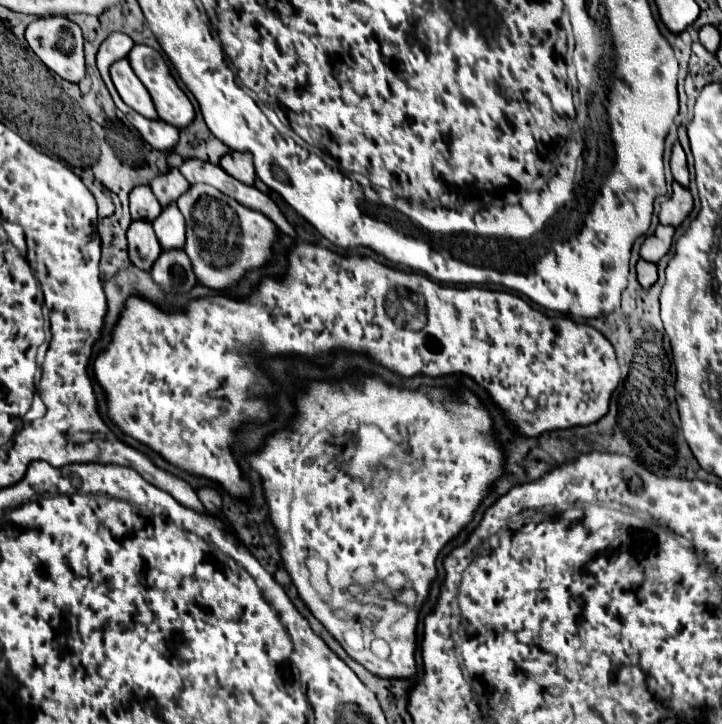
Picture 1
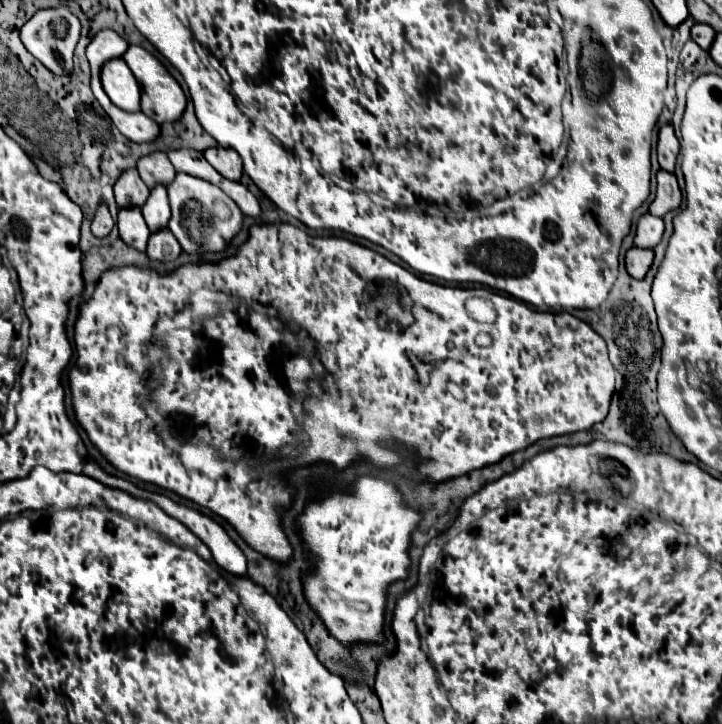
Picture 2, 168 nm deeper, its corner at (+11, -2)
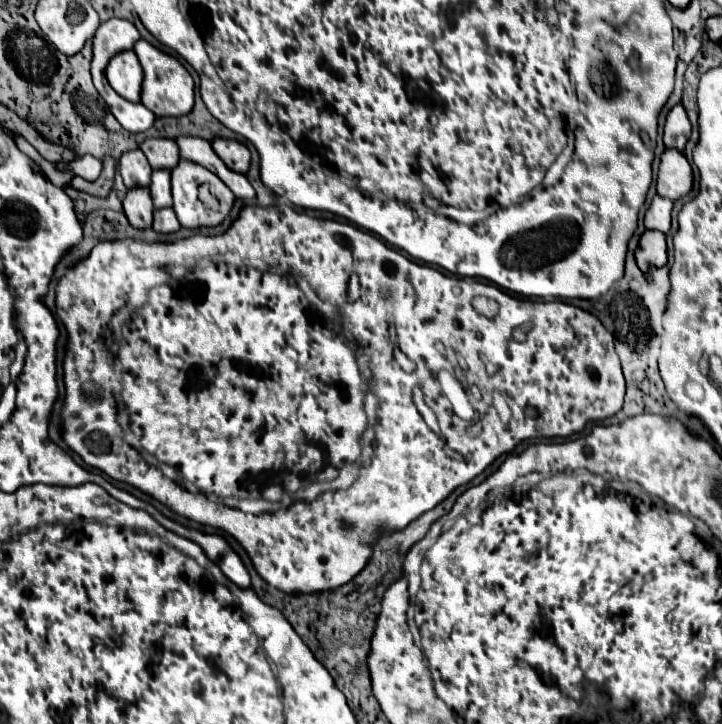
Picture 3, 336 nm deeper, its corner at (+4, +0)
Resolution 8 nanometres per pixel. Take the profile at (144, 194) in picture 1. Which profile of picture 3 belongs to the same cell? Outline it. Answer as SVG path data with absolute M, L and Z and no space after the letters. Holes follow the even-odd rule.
M141 150L125 152L119 160L119 172L127 188L149 188L151 184L151 166Z

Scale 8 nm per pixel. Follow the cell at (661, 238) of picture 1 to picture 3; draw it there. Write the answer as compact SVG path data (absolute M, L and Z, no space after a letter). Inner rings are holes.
M655 196L645 214L645 228L667 234L671 228L671 208L673 208L671 200L663 200L661 196Z

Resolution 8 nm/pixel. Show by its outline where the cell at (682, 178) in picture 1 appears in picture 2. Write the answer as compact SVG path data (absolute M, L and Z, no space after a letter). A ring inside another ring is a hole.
M672 124L662 126L660 134L658 134L658 162L664 170L674 172L678 150L680 150L680 142L674 134L674 126Z

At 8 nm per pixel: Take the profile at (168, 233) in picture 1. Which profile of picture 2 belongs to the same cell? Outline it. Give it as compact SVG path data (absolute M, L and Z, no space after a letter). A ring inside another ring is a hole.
M154 186L150 190L148 202L142 206L142 214L144 214L144 220L150 228L150 232L156 232L168 224L170 206L168 206L168 194L166 194L164 186Z

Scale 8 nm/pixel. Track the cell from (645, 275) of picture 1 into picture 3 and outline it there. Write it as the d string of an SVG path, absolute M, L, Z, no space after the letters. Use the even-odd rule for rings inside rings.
M645 232L639 240L639 246L635 250L637 266L647 272L649 264L653 266L665 266L667 262L667 246L665 246L665 234L661 232Z

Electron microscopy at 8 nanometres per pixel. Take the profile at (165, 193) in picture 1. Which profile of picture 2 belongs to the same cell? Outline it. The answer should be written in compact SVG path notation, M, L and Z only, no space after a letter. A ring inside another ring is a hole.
M160 150L148 154L146 158L140 158L136 168L138 168L138 172L148 188L154 188L156 184L166 186L176 176L176 170L174 170L172 162L168 162L166 152L160 152Z

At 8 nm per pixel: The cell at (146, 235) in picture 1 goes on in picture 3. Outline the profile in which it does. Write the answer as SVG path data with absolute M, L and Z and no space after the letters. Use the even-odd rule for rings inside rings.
M133 188L127 190L127 196L123 200L123 210L127 220L131 222L131 226L145 230L151 228L153 224L153 202L151 202L151 194L145 188Z

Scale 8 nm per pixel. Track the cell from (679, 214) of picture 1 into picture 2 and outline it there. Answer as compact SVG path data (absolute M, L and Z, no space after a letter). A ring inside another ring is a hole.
M658 170L656 180L658 180L658 188L656 188L654 202L650 204L650 212L654 216L664 216L666 212L670 212L670 210L680 206L682 192L680 192L680 186L678 186L676 176L672 172Z

